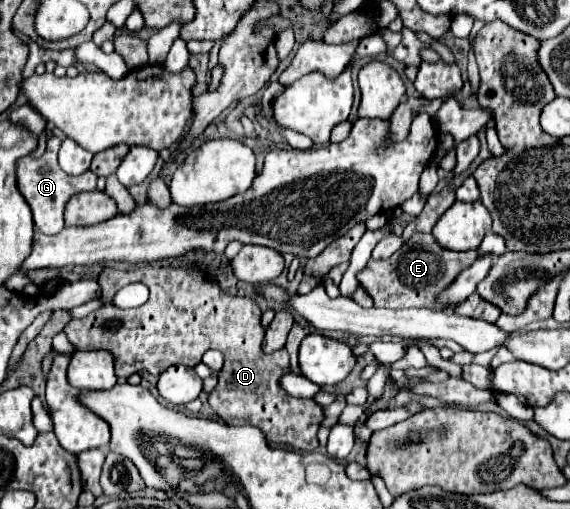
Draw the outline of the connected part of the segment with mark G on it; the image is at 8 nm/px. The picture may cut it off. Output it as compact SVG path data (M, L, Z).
M49 137L47 139L47 151L43 153L43 157L39 157L39 159L21 157L21 161L17 161L17 187L33 211L35 229L41 233L59 233L65 225L63 211L65 211L67 201L75 193L93 191L95 181L97 181L97 175L93 171L87 171L79 177L71 177L61 169L58 163L58 152L61 144L62 140L59 137Z

